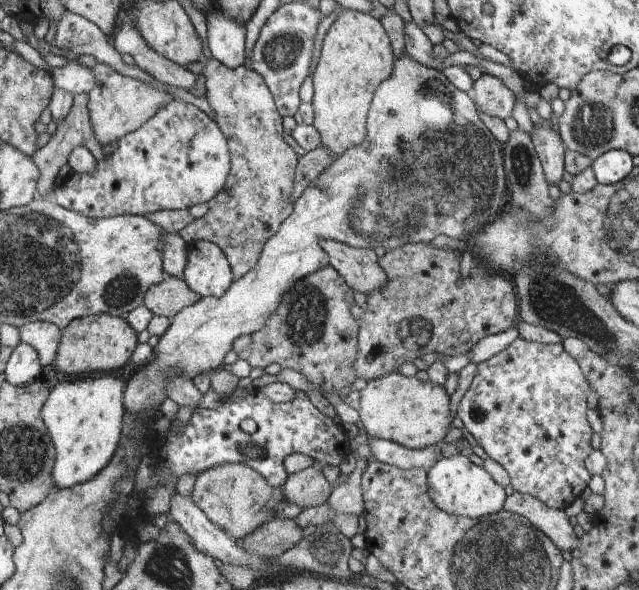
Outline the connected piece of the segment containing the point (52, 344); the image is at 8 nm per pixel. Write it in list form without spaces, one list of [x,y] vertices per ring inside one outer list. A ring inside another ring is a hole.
[[[34,321],[24,324],[20,328],[20,341],[33,345],[40,354],[42,366],[49,365],[53,357],[57,357],[57,349],[60,348],[61,331],[57,325],[47,321]]]

